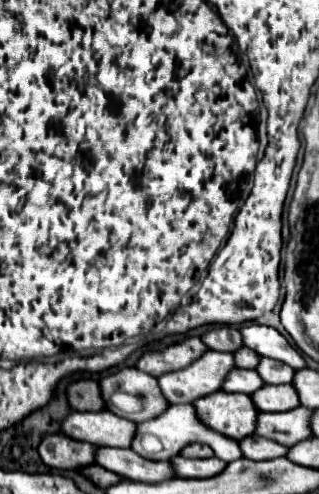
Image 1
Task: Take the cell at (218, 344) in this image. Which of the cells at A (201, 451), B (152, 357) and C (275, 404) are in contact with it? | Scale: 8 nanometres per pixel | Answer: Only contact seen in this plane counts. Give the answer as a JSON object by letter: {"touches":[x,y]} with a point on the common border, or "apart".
{"A":"apart","B":{"touches":[204,343]},"C":"apart"}

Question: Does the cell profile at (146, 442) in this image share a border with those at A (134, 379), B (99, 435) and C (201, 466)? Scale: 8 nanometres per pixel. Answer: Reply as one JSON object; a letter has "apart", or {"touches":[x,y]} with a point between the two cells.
{"A":{"touches":[156,416]},"B":{"touches":[134,435]},"C":{"touches":[221,459]}}

